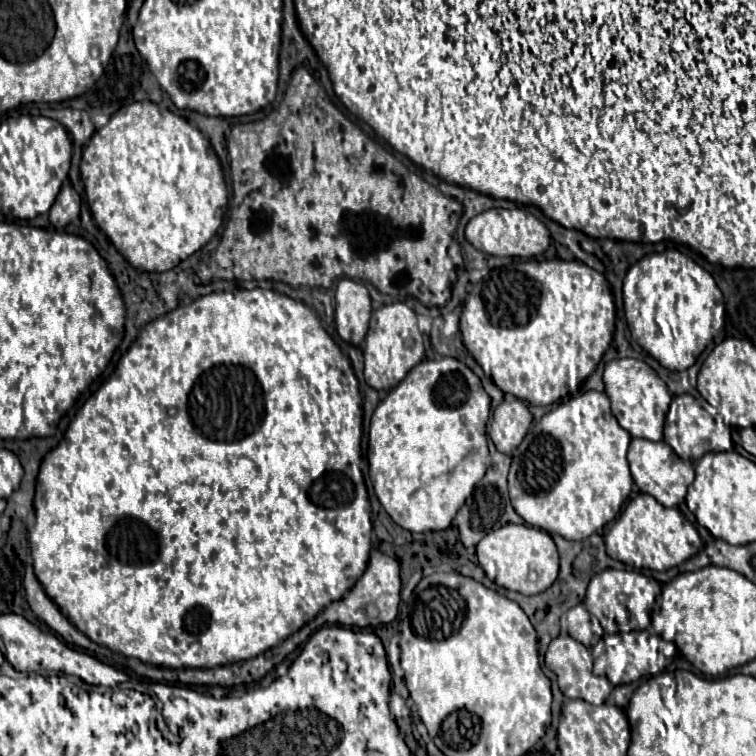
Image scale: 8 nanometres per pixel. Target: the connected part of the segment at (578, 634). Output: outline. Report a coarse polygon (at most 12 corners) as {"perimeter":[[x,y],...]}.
{"perimeter":[[578,604],[561,617],[560,633],[592,648],[600,622]]}

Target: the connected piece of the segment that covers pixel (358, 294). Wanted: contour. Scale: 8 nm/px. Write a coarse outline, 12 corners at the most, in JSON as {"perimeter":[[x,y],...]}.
{"perimeter":[[336,284],[336,330],[360,346],[372,316],[364,284]]}

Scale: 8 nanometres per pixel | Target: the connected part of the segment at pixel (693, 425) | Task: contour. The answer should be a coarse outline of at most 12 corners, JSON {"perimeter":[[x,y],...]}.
{"perimeter":[[690,394],[674,396],[664,441],[680,458],[733,449],[719,425]]}

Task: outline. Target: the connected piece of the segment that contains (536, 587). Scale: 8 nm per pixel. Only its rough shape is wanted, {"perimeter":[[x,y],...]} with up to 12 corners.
{"perimeter":[[506,524],[476,558],[492,582],[526,596],[550,588],[558,550],[548,532]]}

